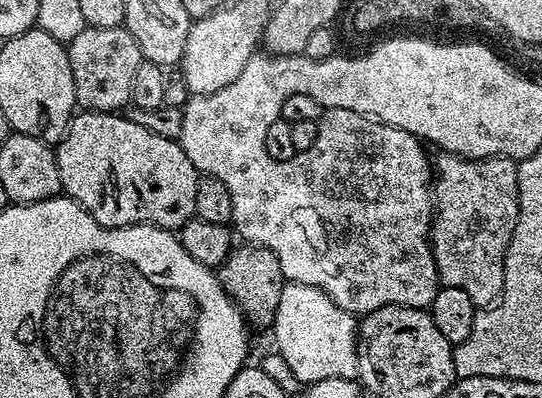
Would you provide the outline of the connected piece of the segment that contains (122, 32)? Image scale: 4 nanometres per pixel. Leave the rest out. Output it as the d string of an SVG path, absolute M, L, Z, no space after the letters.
M86 25L84 32L80 32L76 40L68 43L66 55L72 68L74 100L83 111L118 112L131 105L130 97L136 68L140 68L144 59L140 52L140 44L136 44L125 25L112 28Z

